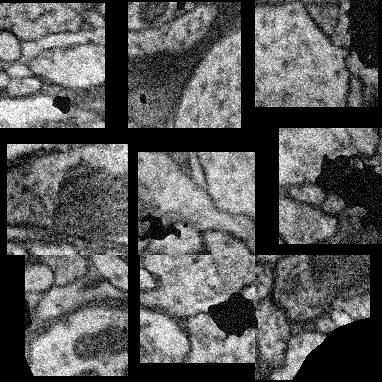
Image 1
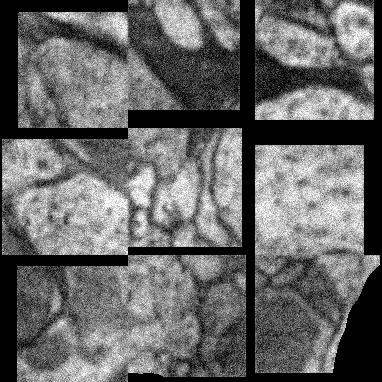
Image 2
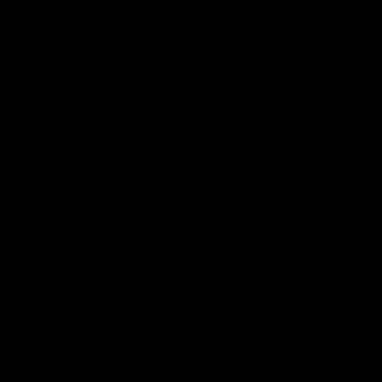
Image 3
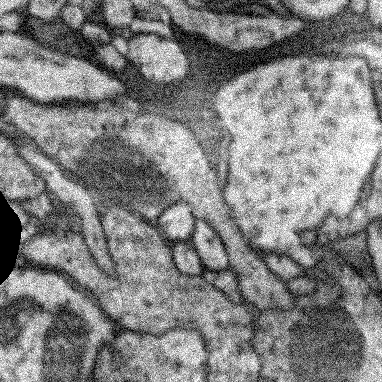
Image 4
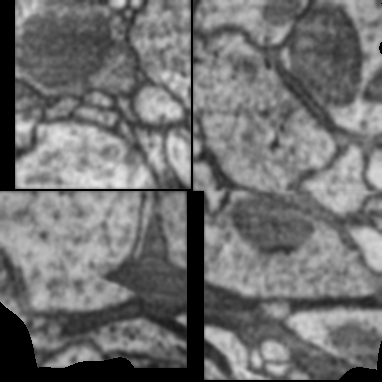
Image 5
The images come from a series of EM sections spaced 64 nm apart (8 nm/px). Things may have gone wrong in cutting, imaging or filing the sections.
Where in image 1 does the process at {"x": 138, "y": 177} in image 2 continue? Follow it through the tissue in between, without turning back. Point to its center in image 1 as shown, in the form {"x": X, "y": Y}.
{"x": 173, "y": 243}

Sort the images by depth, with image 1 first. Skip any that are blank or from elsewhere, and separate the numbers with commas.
1, 4, 5, 2

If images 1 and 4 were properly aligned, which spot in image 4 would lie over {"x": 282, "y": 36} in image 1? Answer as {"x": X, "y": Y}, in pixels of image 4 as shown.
{"x": 336, "y": 97}

